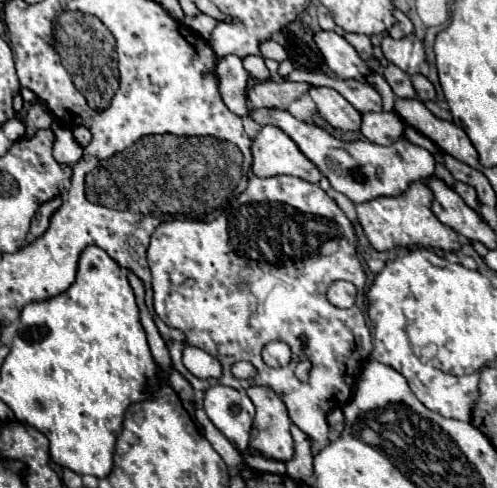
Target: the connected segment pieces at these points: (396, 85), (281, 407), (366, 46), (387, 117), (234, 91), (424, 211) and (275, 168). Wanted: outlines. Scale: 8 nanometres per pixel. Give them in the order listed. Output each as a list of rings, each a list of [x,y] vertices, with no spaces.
[[[388,64],[388,66],[384,68],[384,78],[388,80],[390,88],[394,90],[394,94],[396,94],[398,98],[416,98],[416,90],[414,90],[414,86],[412,86],[410,76],[408,76],[406,72],[402,72],[398,66]]]
[[[250,386],[246,394],[250,394],[256,408],[254,434],[258,452],[288,462],[294,456],[294,442],[290,434],[292,422],[284,400],[280,394],[266,386]]]
[[[346,34],[346,40],[356,48],[358,54],[372,54],[372,44],[368,36],[362,34]]]
[[[378,112],[378,114],[364,114],[362,116],[362,134],[382,146],[394,144],[394,140],[400,140],[404,134],[406,124],[396,112]]]
[[[222,56],[216,62],[216,70],[214,70],[218,88],[222,92],[222,100],[224,104],[232,112],[236,112],[238,116],[246,116],[248,114],[248,104],[246,104],[246,80],[248,80],[248,72],[242,66],[242,60],[238,56]]]
[[[410,182],[404,194],[400,196],[378,196],[374,200],[362,202],[356,206],[358,222],[370,242],[370,246],[378,252],[392,250],[396,246],[424,246],[424,248],[440,248],[440,250],[460,250],[458,234],[444,226],[430,210],[432,192],[424,182]]]
[[[264,126],[252,140],[252,172],[258,178],[270,178],[276,174],[298,176],[306,182],[320,182],[322,174],[314,162],[310,162],[296,142],[276,126]]]

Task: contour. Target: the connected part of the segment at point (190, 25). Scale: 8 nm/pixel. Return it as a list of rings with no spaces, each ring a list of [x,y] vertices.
[[[198,14],[198,16],[194,16],[194,18],[186,18],[184,24],[186,24],[186,28],[188,28],[190,32],[206,38],[206,36],[210,36],[210,32],[218,26],[218,20],[214,20],[212,16],[206,16],[206,14]]]

